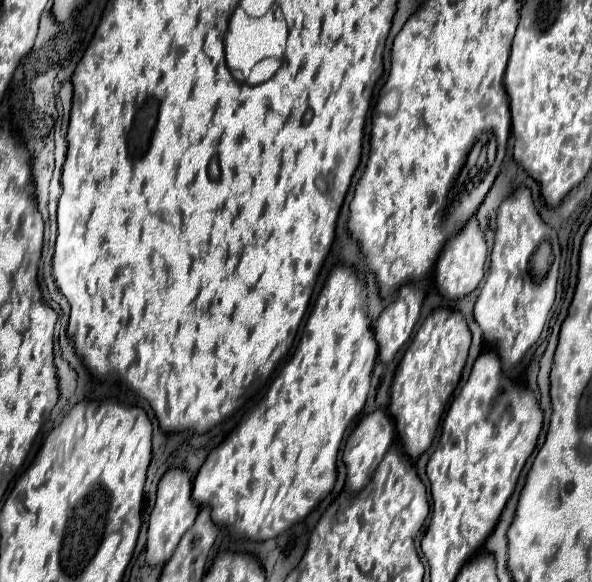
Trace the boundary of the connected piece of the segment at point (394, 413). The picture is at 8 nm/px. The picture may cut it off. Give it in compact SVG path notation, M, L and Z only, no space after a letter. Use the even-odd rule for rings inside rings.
M435 309L417 329L411 345L407 347L395 371L389 413L395 419L396 430L405 447L405 453L413 461L417 461L419 455L433 441L437 425L465 367L469 343L471 333L463 315L455 309Z

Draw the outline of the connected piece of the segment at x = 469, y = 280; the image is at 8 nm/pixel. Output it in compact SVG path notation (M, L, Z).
M471 217L463 225L463 229L445 243L445 247L443 247L443 251L441 251L439 259L437 259L437 265L435 265L435 283L437 283L439 293L449 297L449 299L459 299L459 297L465 297L471 291L475 291L477 285L481 283L483 275L485 275L485 259L487 259L485 235L479 229L477 219Z

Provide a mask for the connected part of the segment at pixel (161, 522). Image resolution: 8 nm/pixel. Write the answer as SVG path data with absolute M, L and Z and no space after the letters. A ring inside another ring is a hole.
M169 469L157 487L155 507L151 511L151 521L147 529L147 563L149 565L163 565L173 555L179 539L183 533L193 525L199 513L199 505L191 499L191 475L185 469Z

